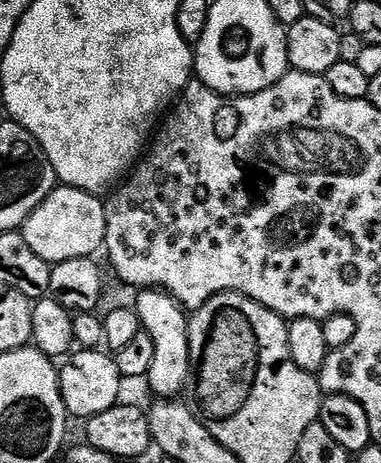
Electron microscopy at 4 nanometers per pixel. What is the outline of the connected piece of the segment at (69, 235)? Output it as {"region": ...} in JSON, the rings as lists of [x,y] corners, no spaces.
{"region":[[[57,185],[52,188],[46,201],[42,201],[42,205],[38,205],[38,209],[26,217],[22,234],[26,245],[30,245],[30,249],[42,257],[42,261],[53,265],[95,256],[95,251],[103,248],[106,237],[104,203],[88,191]]]}

